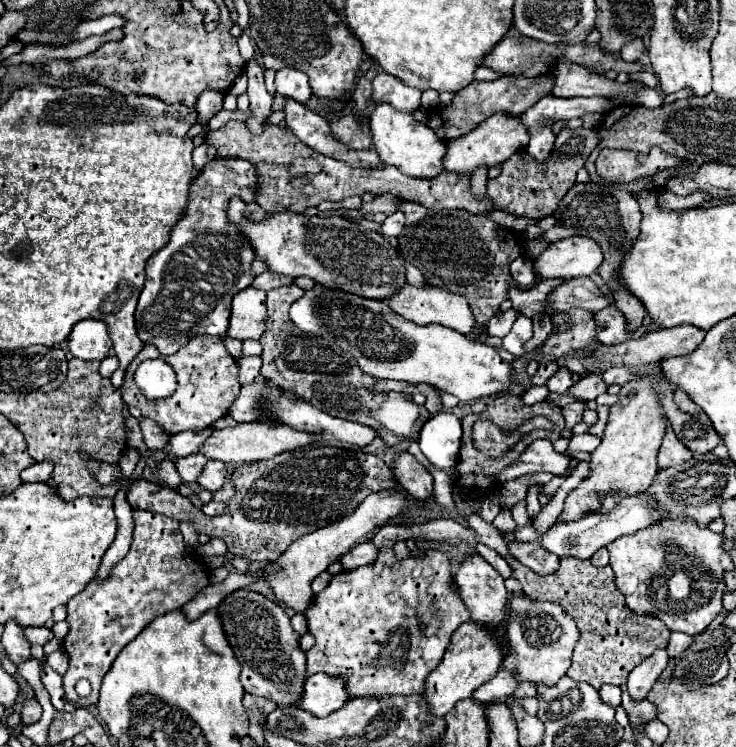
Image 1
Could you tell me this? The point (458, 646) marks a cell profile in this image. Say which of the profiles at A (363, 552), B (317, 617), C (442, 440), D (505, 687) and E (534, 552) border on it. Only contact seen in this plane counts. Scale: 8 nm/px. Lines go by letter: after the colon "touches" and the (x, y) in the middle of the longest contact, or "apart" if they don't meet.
A: apart
B: touches (443, 653)
C: apart
D: touches (484, 682)
E: apart

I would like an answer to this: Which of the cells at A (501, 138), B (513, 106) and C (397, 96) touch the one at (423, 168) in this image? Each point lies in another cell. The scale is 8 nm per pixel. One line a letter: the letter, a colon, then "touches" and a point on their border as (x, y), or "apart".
A: touches (444, 156)
B: touches (435, 133)
C: touches (394, 108)

